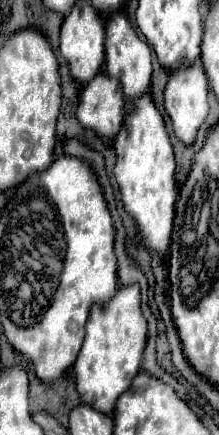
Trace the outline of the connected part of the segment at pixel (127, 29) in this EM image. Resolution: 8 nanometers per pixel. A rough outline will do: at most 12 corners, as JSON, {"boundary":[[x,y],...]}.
{"boundary":[[125,16],[107,20],[105,72],[135,104],[151,88],[151,48]]}

